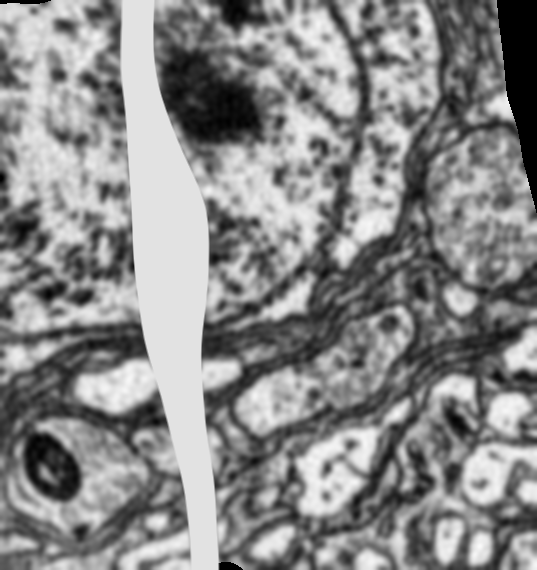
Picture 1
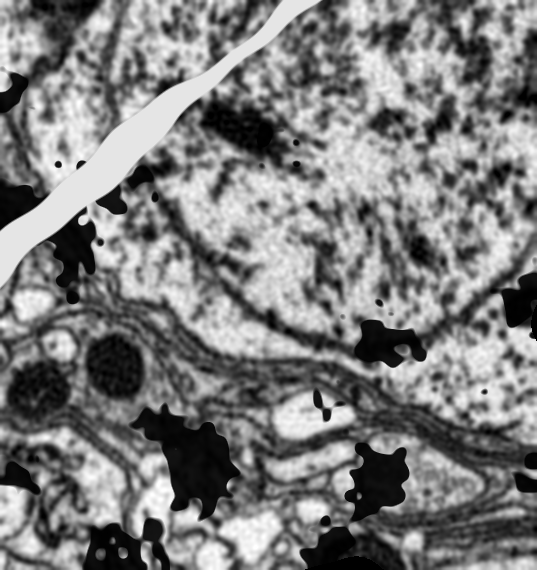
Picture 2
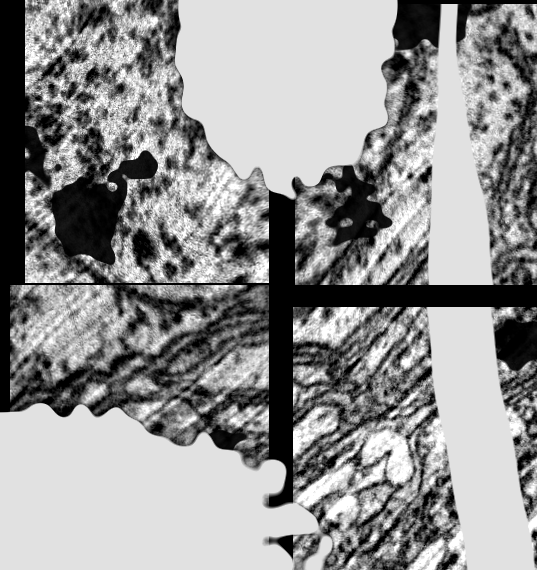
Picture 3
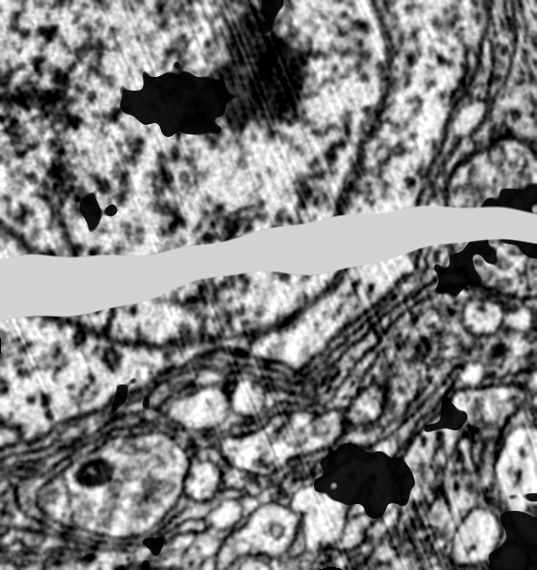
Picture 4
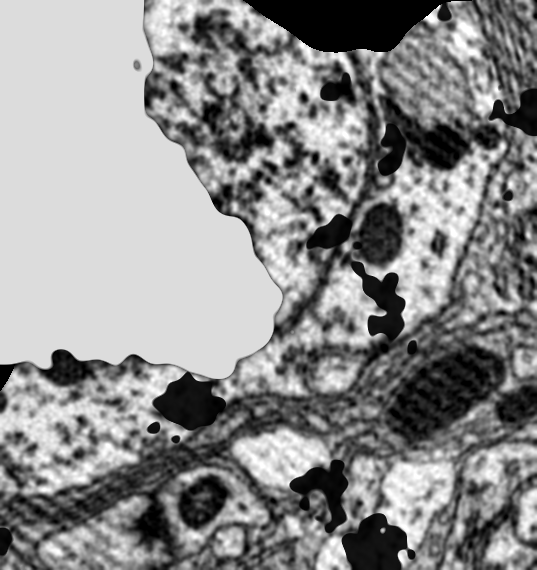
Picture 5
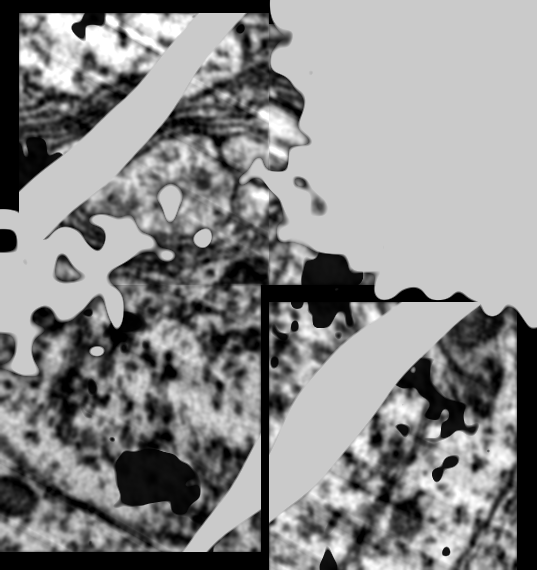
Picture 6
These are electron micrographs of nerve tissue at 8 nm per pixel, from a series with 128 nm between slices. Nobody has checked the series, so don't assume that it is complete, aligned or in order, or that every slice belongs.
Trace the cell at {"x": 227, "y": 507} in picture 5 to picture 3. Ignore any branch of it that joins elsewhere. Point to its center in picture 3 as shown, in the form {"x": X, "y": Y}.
{"x": 319, "y": 422}

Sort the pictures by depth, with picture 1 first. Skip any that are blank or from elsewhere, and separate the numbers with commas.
1, 4, 3, 2, 6, 5

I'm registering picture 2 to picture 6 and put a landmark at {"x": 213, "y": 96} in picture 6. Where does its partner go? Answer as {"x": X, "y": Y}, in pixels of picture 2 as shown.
{"x": 382, "y": 406}

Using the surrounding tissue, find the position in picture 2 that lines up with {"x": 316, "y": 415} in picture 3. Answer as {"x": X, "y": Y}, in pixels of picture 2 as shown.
{"x": 251, "y": 432}

